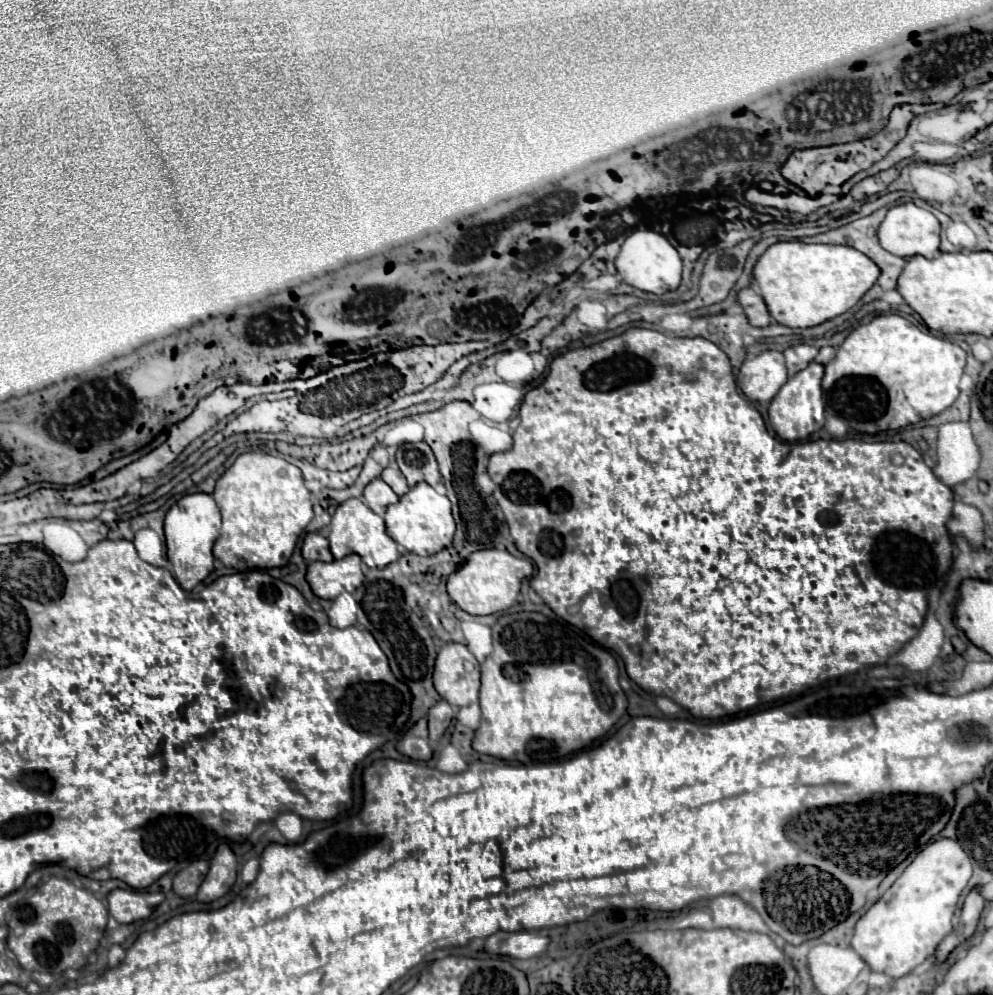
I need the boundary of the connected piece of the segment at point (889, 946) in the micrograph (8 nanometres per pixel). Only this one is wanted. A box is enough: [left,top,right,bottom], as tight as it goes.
[850,838,972,978]

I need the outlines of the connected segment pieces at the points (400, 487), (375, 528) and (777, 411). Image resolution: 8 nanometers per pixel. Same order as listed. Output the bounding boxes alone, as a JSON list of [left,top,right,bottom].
[[380,466,408,496],[328,498,400,568],[768,362,826,442]]

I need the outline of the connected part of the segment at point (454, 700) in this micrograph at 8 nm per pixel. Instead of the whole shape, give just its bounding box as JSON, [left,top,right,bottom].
[434,644,480,706]

